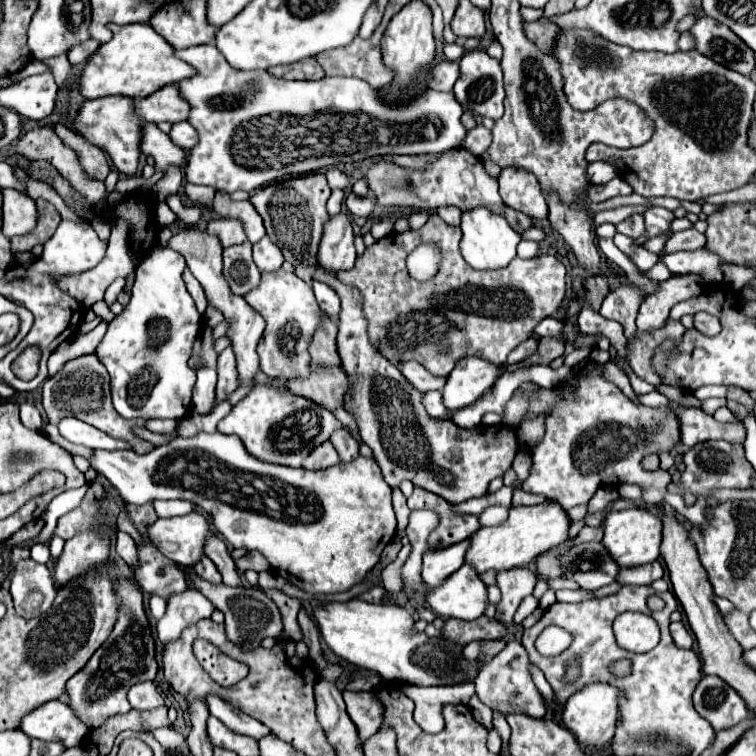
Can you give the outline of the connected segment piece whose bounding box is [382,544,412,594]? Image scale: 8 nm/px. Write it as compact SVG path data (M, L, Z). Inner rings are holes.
M410 544L404 545L396 560L382 571L382 585L388 593L398 593L402 590L402 566L411 550Z

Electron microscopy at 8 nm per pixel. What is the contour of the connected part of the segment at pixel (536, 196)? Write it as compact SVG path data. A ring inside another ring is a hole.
M504 168L498 176L498 184L506 206L536 220L548 218L548 204L536 176L518 168Z

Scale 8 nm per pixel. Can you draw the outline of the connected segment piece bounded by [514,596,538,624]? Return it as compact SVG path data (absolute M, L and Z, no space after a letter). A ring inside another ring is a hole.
M526 596L520 603L520 606L518 606L516 614L514 614L514 622L520 624L520 622L522 622L526 616L530 616L536 608L538 608L538 600L536 600L534 596Z

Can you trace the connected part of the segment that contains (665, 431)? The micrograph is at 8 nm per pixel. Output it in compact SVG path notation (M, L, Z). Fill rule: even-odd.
M600 366L580 376L570 392L540 388L538 392L526 392L526 396L528 412L522 420L544 416L546 432L532 448L532 468L530 476L522 482L522 490L550 496L562 508L572 508L590 502L600 486L630 482L644 486L650 506L662 502L670 476L666 472L646 472L640 460L644 454L672 450L678 442L678 422L670 410L664 412L632 404L616 384L604 378Z

